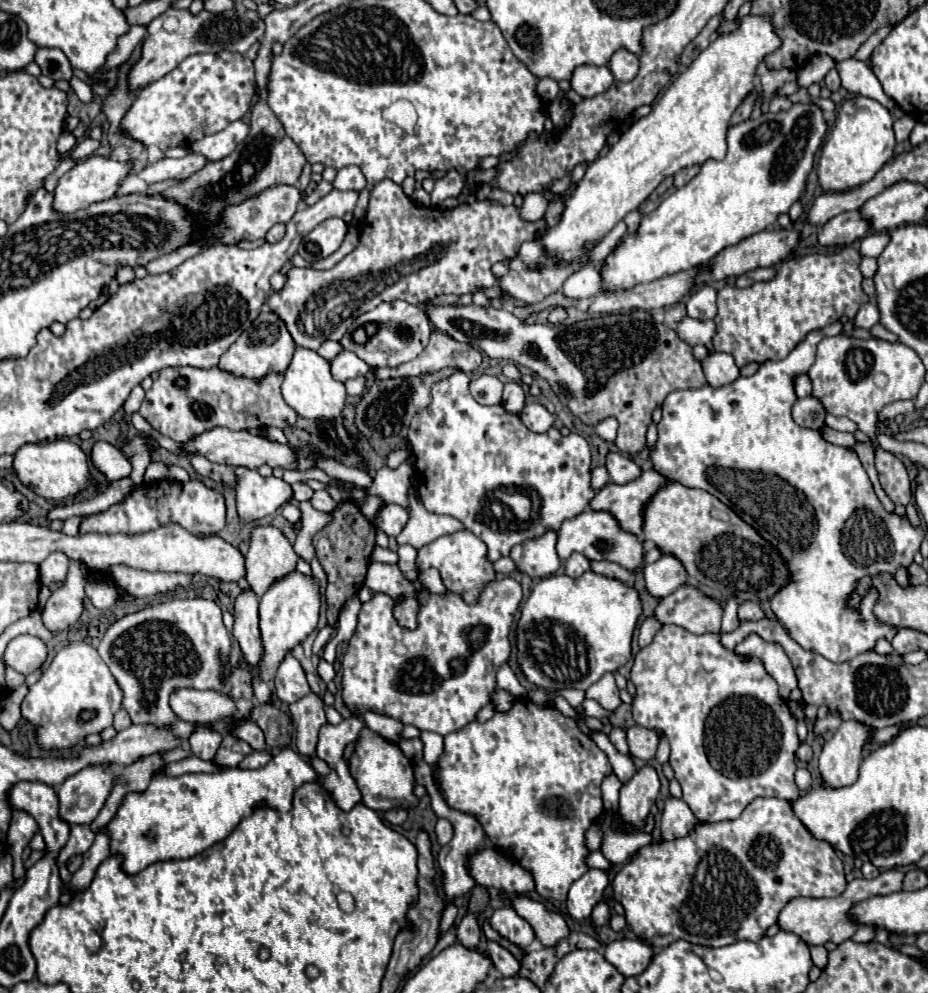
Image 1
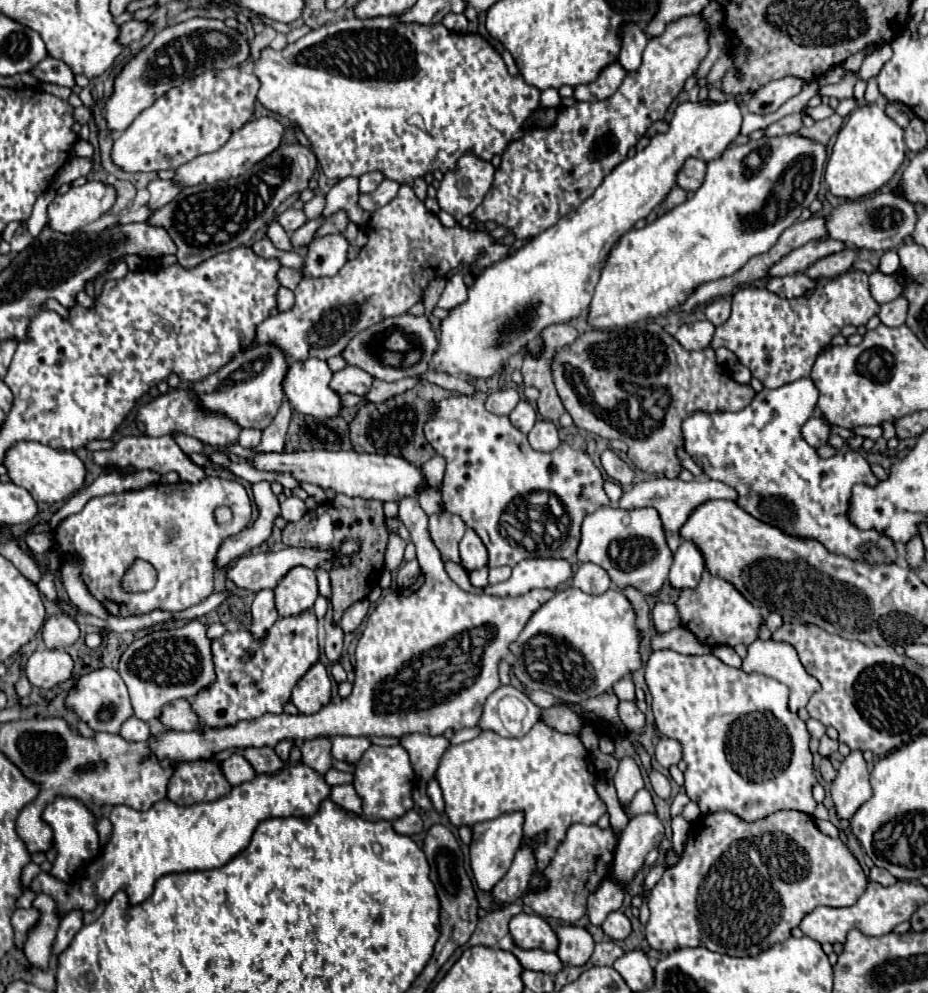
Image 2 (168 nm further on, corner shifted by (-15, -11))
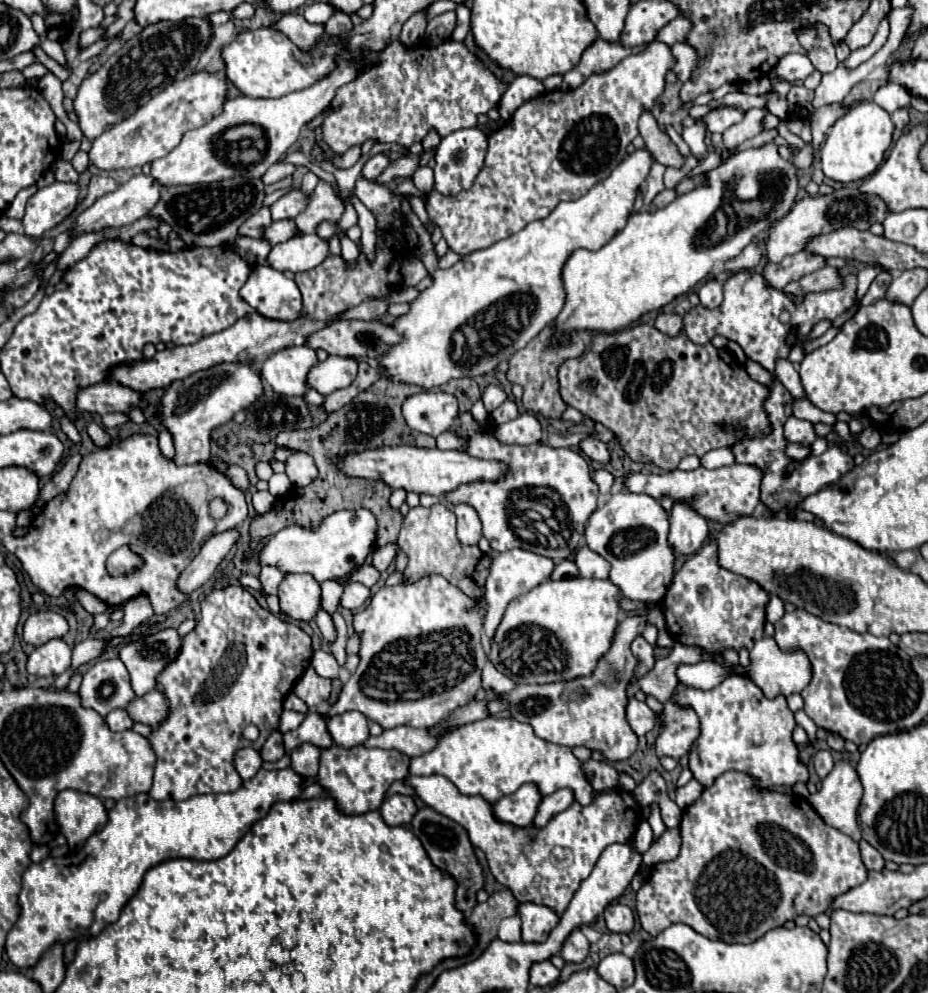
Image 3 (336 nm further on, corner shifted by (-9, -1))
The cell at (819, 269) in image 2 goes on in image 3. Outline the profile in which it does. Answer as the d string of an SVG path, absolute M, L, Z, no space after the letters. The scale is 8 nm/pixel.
M795 253L785 257L781 263L767 263L763 277L775 289L783 289L789 281L797 281L803 275L809 275L821 267L825 267L825 257L817 257L815 253Z

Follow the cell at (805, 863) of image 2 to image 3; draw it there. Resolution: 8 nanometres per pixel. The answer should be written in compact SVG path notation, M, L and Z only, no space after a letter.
M729 771L683 811L681 853L677 859L657 863L637 891L637 917L641 927L657 937L673 923L685 923L693 931L725 943L753 943L797 915L817 917L829 903L867 879L859 857L859 845L835 827L829 827L815 809L797 795L757 791L749 775Z

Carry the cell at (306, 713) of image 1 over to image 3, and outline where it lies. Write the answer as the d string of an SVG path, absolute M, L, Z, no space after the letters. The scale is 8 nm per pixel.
M303 743L291 753L291 767L303 777L315 777L319 771L321 749L313 743Z

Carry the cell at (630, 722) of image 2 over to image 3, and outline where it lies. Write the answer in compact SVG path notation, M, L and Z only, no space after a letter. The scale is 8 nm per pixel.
M631 697L629 703L627 703L627 709L625 709L625 715L627 715L627 721L629 721L631 729L637 735L645 735L647 731L653 729L655 713L643 701L637 701L635 697Z

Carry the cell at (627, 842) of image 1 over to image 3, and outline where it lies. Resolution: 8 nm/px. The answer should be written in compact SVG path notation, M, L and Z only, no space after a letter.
M643 821L643 823L641 823L641 831L637 833L637 849L639 849L641 853L645 853L645 851L651 847L651 843L653 843L653 831L651 831L649 823Z

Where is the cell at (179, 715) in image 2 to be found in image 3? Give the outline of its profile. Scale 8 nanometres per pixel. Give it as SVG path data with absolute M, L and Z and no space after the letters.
M153 689L143 697L137 697L135 703L127 707L127 711L137 723L157 727L161 721L165 721L165 717L169 717L169 699L159 689Z

